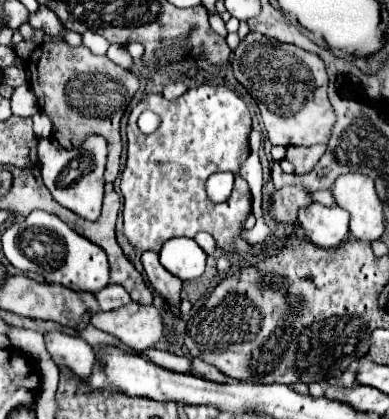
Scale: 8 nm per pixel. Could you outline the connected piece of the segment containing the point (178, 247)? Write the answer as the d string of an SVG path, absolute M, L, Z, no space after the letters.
M172 237L160 249L160 263L182 281L192 281L204 273L206 253L194 239Z

